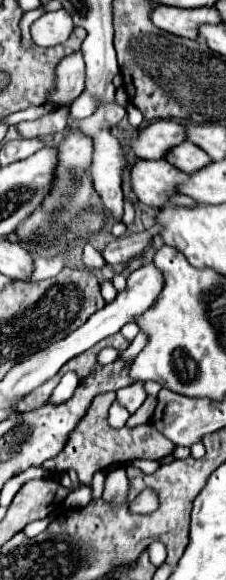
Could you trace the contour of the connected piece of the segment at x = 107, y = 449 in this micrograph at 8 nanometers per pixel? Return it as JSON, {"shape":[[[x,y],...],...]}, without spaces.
{"shape":[[[114,393],[98,395],[92,401],[92,409],[86,413],[84,421],[74,431],[74,437],[68,437],[64,449],[56,457],[45,461],[43,467],[59,473],[66,473],[72,469],[78,475],[82,485],[90,485],[90,479],[98,469],[106,469],[116,463],[128,463],[134,459],[162,459],[174,451],[172,441],[168,441],[166,437],[158,437],[156,431],[140,431],[140,427],[112,429],[106,421],[112,403],[114,403]]]}

